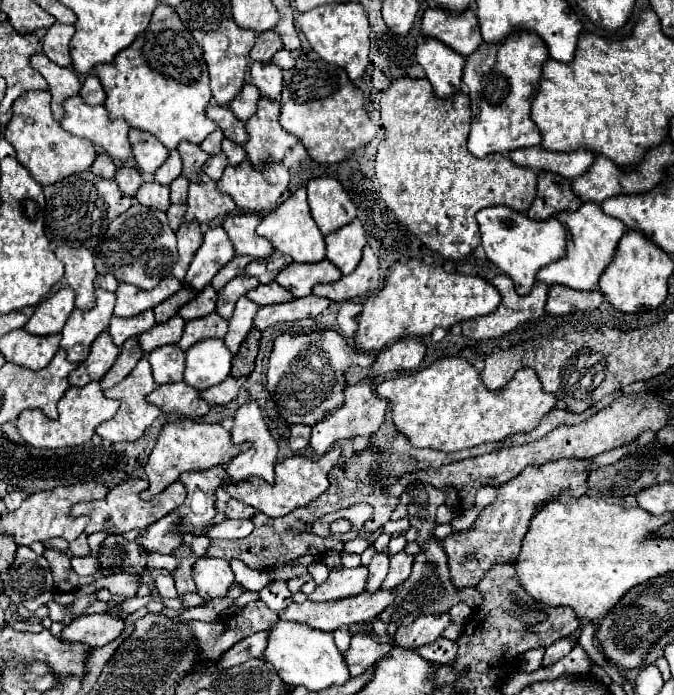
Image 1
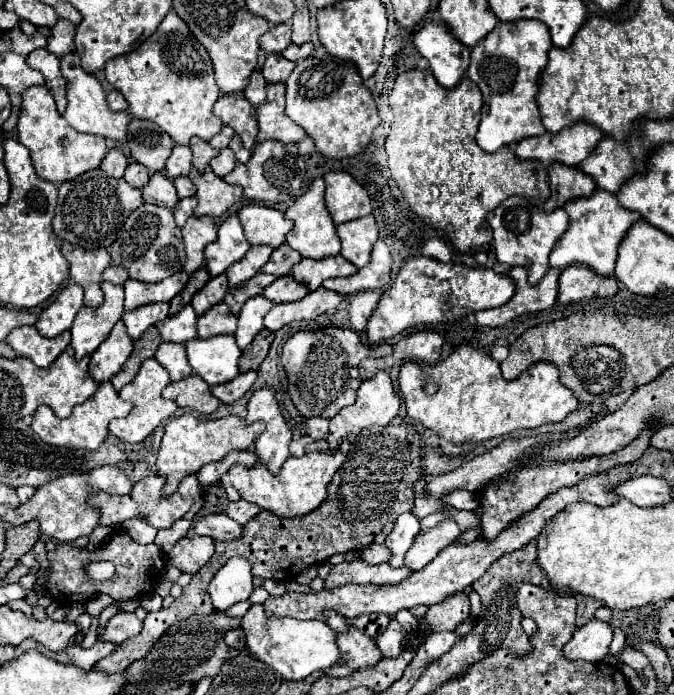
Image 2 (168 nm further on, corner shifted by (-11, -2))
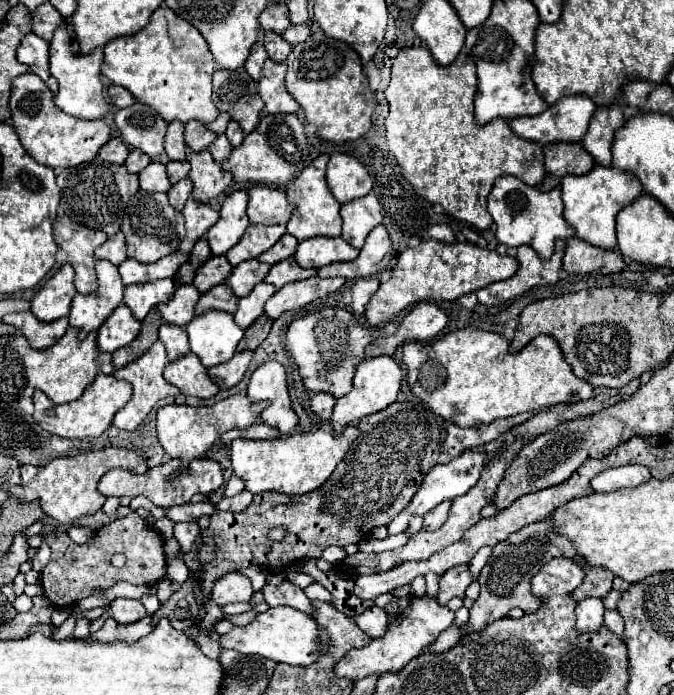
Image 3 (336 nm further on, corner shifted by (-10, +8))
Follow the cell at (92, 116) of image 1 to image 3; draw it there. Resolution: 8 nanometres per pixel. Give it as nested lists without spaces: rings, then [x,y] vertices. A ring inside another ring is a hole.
[[[68,20],[62,26],[58,26],[54,38],[50,40],[50,74],[58,80],[58,92],[54,96],[54,102],[60,110],[84,120],[98,120],[108,114],[110,104],[104,98],[104,86],[100,80],[102,58],[104,58],[102,48],[92,50],[90,54],[80,52],[78,40],[74,38],[72,24]]]

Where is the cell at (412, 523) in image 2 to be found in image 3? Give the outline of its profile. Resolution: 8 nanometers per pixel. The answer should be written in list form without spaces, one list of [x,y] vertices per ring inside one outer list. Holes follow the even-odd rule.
[[[466,450],[464,454],[460,454],[458,458],[450,460],[448,464],[436,464],[436,466],[426,474],[426,478],[424,478],[420,490],[416,492],[416,496],[412,498],[412,502],[388,524],[388,534],[400,534],[400,532],[404,532],[404,528],[408,526],[412,514],[424,516],[424,514],[426,514],[428,510],[432,510],[436,504],[466,494],[466,492],[478,482],[480,474],[482,474],[482,470],[484,470],[484,466],[486,466],[486,458],[488,458],[486,450],[476,450],[476,452]]]

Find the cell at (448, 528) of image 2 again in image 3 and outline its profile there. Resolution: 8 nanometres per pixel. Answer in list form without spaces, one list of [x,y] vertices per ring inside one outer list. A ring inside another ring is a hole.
[[[442,502],[442,504],[434,506],[434,508],[424,516],[424,530],[436,530],[436,528],[440,528],[440,526],[446,522],[448,510],[450,510],[450,502]]]

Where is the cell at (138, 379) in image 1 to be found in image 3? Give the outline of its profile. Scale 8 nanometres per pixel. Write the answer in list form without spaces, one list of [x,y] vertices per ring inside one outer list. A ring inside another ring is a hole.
[[[154,342],[154,346],[150,346],[150,350],[146,350],[146,354],[142,354],[142,358],[136,358],[134,362],[130,362],[130,366],[124,366],[122,370],[114,370],[114,376],[118,380],[128,380],[134,388],[134,394],[130,398],[130,402],[114,416],[112,424],[116,428],[126,428],[126,430],[136,430],[142,420],[150,414],[150,410],[156,406],[158,400],[166,398],[166,396],[176,396],[180,394],[180,390],[168,382],[162,376],[165,367],[168,365],[169,360],[167,357],[166,349],[162,342]]]

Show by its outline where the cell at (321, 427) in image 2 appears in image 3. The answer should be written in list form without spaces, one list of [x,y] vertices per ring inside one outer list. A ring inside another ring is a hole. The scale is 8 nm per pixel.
[[[316,394],[312,398],[312,412],[316,416],[320,416],[322,420],[330,420],[332,418],[332,410],[334,410],[334,404],[336,404],[336,398],[332,394]]]

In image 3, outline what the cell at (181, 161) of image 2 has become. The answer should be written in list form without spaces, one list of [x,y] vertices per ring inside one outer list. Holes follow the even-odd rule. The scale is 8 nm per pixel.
[[[182,122],[168,124],[164,150],[170,156],[170,160],[184,160],[186,158],[186,142],[184,142],[184,124]]]

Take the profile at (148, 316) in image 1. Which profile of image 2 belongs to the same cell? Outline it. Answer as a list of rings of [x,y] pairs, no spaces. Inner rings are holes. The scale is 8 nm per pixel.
[[[147,304],[133,312],[125,312],[123,322],[127,326],[129,336],[137,340],[149,326],[163,322],[167,318],[167,312],[169,312],[169,304]]]

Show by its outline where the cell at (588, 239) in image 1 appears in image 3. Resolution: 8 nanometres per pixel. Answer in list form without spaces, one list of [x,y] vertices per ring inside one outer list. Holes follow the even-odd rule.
[[[596,164],[588,174],[568,174],[562,178],[564,218],[576,230],[578,238],[598,248],[616,248],[616,214],[638,198],[638,194],[642,194],[642,184],[638,178],[632,174],[622,174],[622,170],[614,170],[614,166]]]

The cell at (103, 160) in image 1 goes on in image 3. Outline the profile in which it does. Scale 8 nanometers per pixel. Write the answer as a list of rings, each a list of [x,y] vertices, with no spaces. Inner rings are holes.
[[[110,138],[102,148],[100,148],[100,158],[110,164],[124,164],[128,156],[128,146],[120,138]]]

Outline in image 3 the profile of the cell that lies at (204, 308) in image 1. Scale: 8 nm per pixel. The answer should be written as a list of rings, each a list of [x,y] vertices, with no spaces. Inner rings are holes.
[[[212,256],[210,262],[202,264],[202,270],[198,270],[198,274],[194,276],[194,286],[200,292],[210,290],[212,286],[224,282],[232,272],[230,262],[226,260],[226,256]]]

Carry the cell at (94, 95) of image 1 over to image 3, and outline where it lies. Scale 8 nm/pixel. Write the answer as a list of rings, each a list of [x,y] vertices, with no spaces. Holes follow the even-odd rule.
[[[110,86],[108,88],[108,96],[110,96],[110,102],[116,108],[126,108],[126,106],[130,106],[130,104],[136,102],[134,96],[126,88],[122,88],[122,86]]]

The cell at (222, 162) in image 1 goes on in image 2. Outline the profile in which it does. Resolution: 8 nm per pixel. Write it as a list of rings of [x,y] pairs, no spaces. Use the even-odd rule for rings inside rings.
[[[231,148],[221,150],[219,156],[211,160],[211,168],[213,168],[213,172],[215,172],[219,178],[223,178],[225,174],[229,174],[229,172],[235,168],[235,164],[237,164],[237,160],[235,160],[235,154],[233,154]]]

